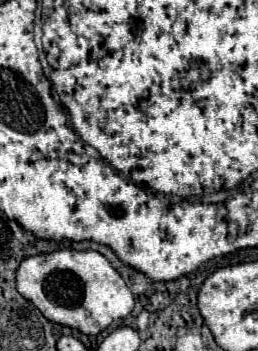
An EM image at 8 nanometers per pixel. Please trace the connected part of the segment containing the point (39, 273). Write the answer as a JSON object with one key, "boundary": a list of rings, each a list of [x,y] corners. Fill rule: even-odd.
{"boundary":[[[61,249],[27,257],[17,269],[17,291],[49,321],[77,329],[85,335],[101,333],[111,325],[111,321],[125,319],[135,307],[133,293],[123,277],[97,251]]]}

